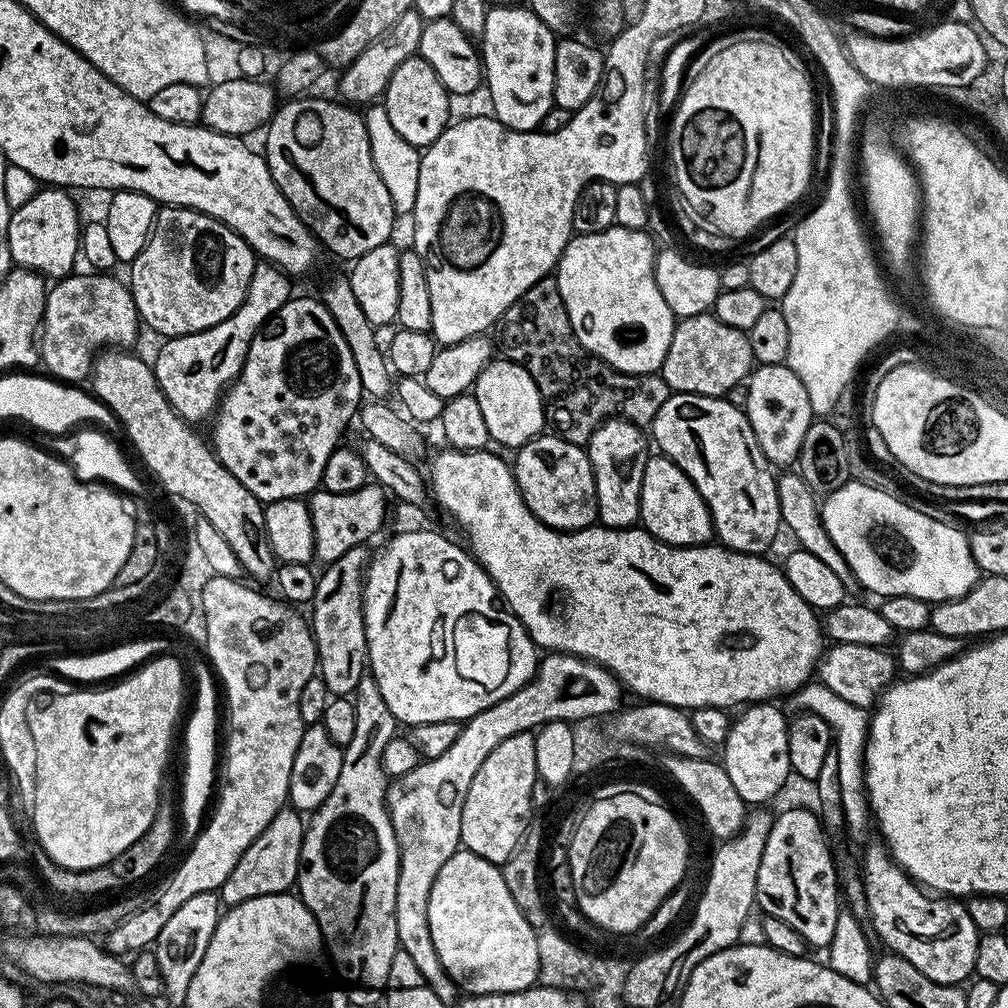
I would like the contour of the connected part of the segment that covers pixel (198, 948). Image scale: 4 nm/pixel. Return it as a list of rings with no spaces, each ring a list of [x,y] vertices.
[[[216,892],[194,894],[187,902],[182,902],[178,910],[166,921],[166,926],[158,934],[154,945],[163,999],[168,999],[176,1006],[183,1005],[186,990],[190,990],[190,978],[194,978],[194,970],[198,970],[198,962],[202,962],[202,954],[206,954],[206,946],[216,929],[216,923],[222,915],[222,903]]]

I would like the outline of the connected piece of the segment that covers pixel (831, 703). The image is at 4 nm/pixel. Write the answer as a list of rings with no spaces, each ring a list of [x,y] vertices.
[[[809,682],[799,691],[785,697],[782,707],[785,715],[798,712],[818,714],[832,730],[833,745],[838,752],[838,780],[843,804],[845,827],[854,837],[860,838],[872,822],[871,808],[868,805],[867,788],[864,778],[864,752],[867,748],[870,718],[863,708],[854,706],[844,698],[838,697],[829,687],[819,682]]]

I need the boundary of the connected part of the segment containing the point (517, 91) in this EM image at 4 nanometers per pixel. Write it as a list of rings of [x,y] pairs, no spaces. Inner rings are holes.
[[[528,6],[489,7],[482,37],[482,76],[492,99],[491,115],[519,132],[537,131],[554,101],[554,50],[557,37]]]

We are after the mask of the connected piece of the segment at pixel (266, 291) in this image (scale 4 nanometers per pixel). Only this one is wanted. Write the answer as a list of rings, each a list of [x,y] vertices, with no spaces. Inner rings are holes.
[[[257,262],[246,298],[230,318],[201,332],[169,336],[163,341],[164,345],[157,350],[156,360],[154,359],[156,381],[172,403],[172,409],[182,419],[189,422],[207,421],[215,413],[221,396],[242,370],[250,342],[264,323],[275,312],[282,310],[287,300],[293,299],[294,291],[292,292],[292,284],[288,280],[291,280],[289,273],[281,272],[275,264]]]

